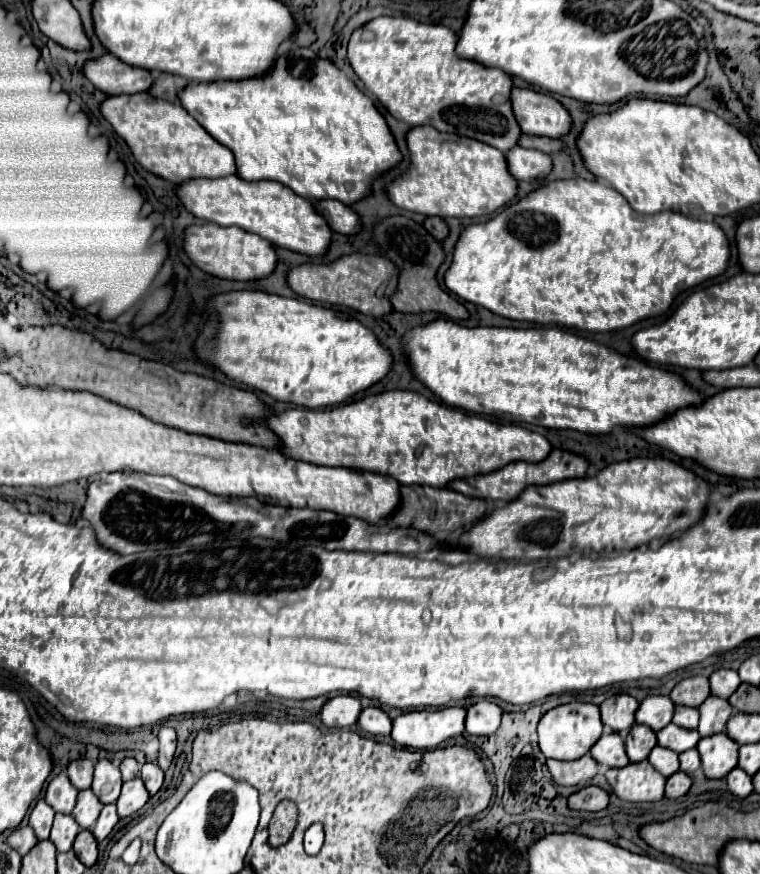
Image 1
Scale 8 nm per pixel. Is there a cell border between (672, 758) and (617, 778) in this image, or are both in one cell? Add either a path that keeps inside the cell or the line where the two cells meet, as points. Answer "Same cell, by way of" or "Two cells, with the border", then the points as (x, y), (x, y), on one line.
Two cells, with the border (648, 760), (650, 762), (650, 765), (654, 767), (654, 769), (659, 774), (662, 774), (666, 778)

